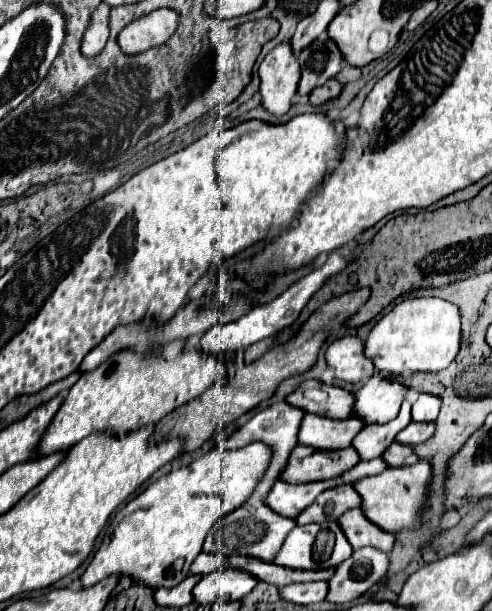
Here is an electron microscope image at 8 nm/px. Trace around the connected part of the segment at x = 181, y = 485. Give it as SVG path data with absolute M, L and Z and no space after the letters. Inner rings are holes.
M262 441L248 443L246 447L240 447L236 451L212 449L210 453L194 459L190 465L184 465L184 467L170 471L168 475L156 479L144 493L134 497L110 521L100 549L94 553L92 563L88 565L86 573L82 575L82 585L94 585L116 571L120 571L128 577L134 577L136 583L142 583L142 585L148 585L154 589L160 585L162 587L178 585L190 573L190 565L196 559L196 555L202 551L202 545L204 545L204 539L206 539L210 527L218 519L228 515L230 511L242 507L242 503L246 503L246 499L254 493L256 485L260 483L260 479L264 477L264 473L268 469L270 457L272 457L272 447Z

